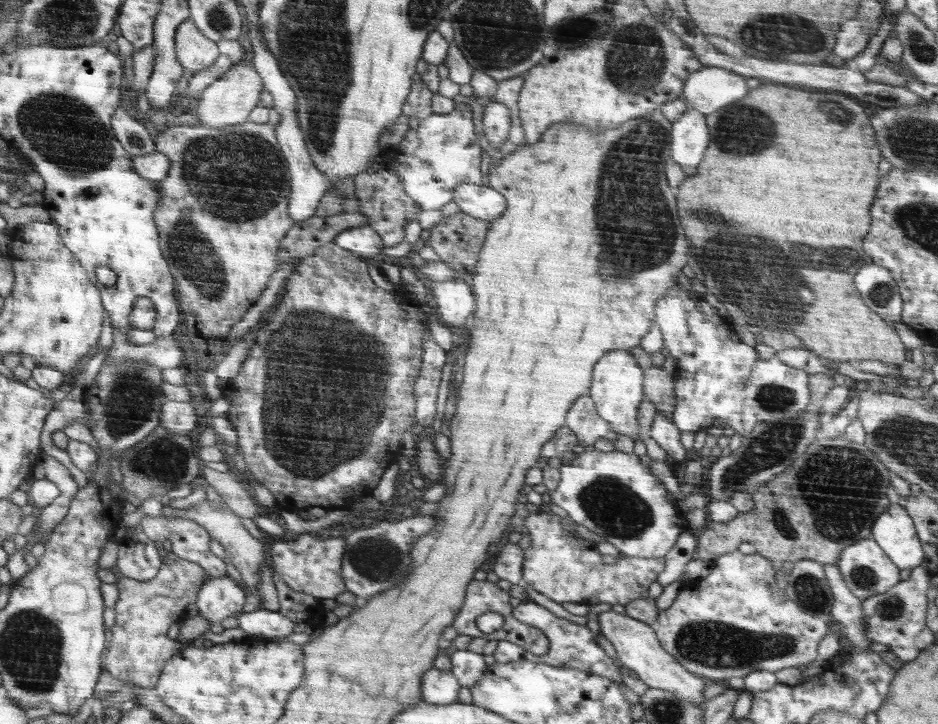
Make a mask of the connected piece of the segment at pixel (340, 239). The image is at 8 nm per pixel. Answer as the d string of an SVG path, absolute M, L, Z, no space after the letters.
M369 224L340 232L334 237L333 243L370 260L380 259L384 248L383 239Z

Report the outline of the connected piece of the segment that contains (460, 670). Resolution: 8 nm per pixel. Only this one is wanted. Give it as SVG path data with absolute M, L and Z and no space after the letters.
M457 650L450 655L452 663L452 672L459 679L461 687L470 688L478 684L484 676L486 662L483 654L472 652L471 650Z

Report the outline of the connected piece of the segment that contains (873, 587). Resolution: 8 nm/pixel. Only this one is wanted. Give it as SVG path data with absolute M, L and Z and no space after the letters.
M871 536L848 546L840 553L837 567L846 579L847 585L864 600L884 594L892 586L904 582L904 569L896 566L883 548Z

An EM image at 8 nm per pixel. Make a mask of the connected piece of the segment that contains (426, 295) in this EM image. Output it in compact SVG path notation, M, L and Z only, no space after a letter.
M463 278L440 281L419 281L411 288L412 293L425 304L430 305L432 313L444 324L460 326L476 312L475 296L464 284Z

